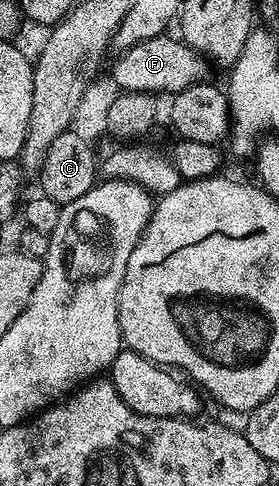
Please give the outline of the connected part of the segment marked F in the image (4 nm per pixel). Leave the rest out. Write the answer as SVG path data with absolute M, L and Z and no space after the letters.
M169 34L156 36L147 42L139 42L135 46L124 49L118 56L121 57L113 64L113 80L118 84L116 87L123 92L176 94L206 79L205 57L180 39L172 40Z

